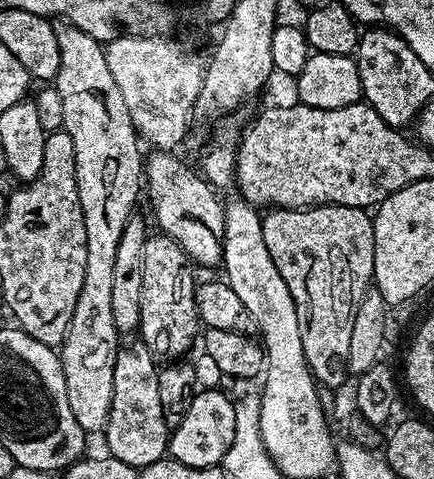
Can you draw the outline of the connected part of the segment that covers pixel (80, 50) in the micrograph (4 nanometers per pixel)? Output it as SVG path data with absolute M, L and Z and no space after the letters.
M65 21L54 28L56 41L60 44L60 73L56 80L58 103L62 106L61 130L72 137L76 148L76 185L80 193L80 209L84 213L84 233L88 237L88 265L84 265L84 285L80 287L80 298L72 312L66 338L60 344L60 358L64 369L64 389L68 393L68 409L88 433L105 432L108 413L112 409L112 373L116 369L116 357L120 350L120 333L116 321L112 321L112 280L116 262L116 249L120 246L120 235L130 216L135 214L134 202L144 191L144 154L138 148L140 136L128 117L128 105L124 105L124 93L116 85L108 69L106 48L97 43L84 29L76 29Z

